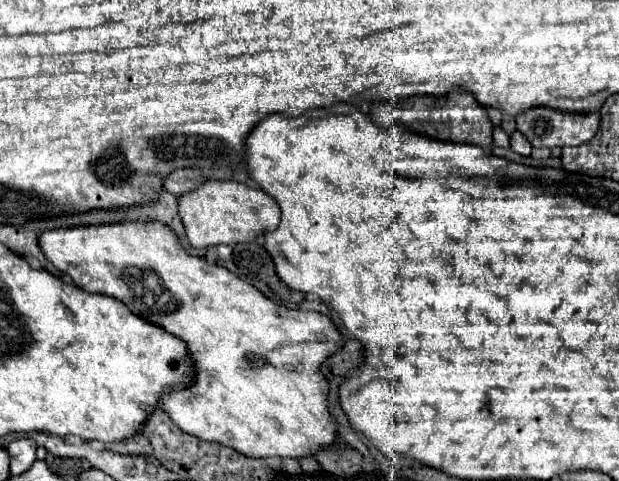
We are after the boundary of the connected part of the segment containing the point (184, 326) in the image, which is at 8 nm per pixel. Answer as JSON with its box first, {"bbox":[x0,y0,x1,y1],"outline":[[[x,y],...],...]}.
{"bbox":[40,222,342,458],"outline":[[[126,222],[126,224],[104,224],[104,226],[78,226],[78,228],[60,228],[60,230],[46,230],[40,236],[40,248],[44,252],[44,256],[64,274],[68,274],[74,284],[90,294],[104,294],[104,296],[114,296],[118,300],[122,300],[134,314],[146,318],[148,310],[150,310],[150,322],[162,326],[166,332],[172,332],[174,336],[182,338],[188,344],[188,350],[194,358],[196,364],[196,382],[192,382],[190,388],[182,390],[182,392],[172,392],[168,394],[168,398],[162,398],[162,408],[164,412],[170,414],[172,422],[176,422],[184,432],[198,436],[202,440],[208,442],[220,442],[224,446],[234,448],[236,452],[250,456],[250,458],[304,458],[304,456],[314,456],[318,450],[322,450],[324,446],[338,446],[338,424],[334,422],[330,408],[328,408],[328,380],[322,374],[322,364],[336,354],[342,348],[342,336],[338,332],[338,328],[334,326],[334,322],[320,314],[320,312],[306,312],[306,310],[290,310],[282,304],[272,302],[270,298],[266,298],[258,288],[254,288],[252,284],[240,280],[238,276],[234,276],[228,268],[218,266],[218,264],[210,264],[204,258],[192,256],[184,250],[182,242],[178,240],[178,236],[164,224],[160,222]]]}

